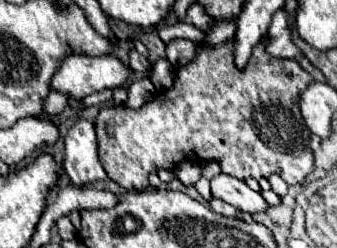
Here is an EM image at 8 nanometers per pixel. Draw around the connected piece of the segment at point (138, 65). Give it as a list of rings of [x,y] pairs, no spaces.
[[[129,50],[129,66],[131,66],[133,70],[137,70],[137,72],[145,72],[147,76],[151,74],[151,66],[149,66],[147,58],[141,56],[137,50]]]

